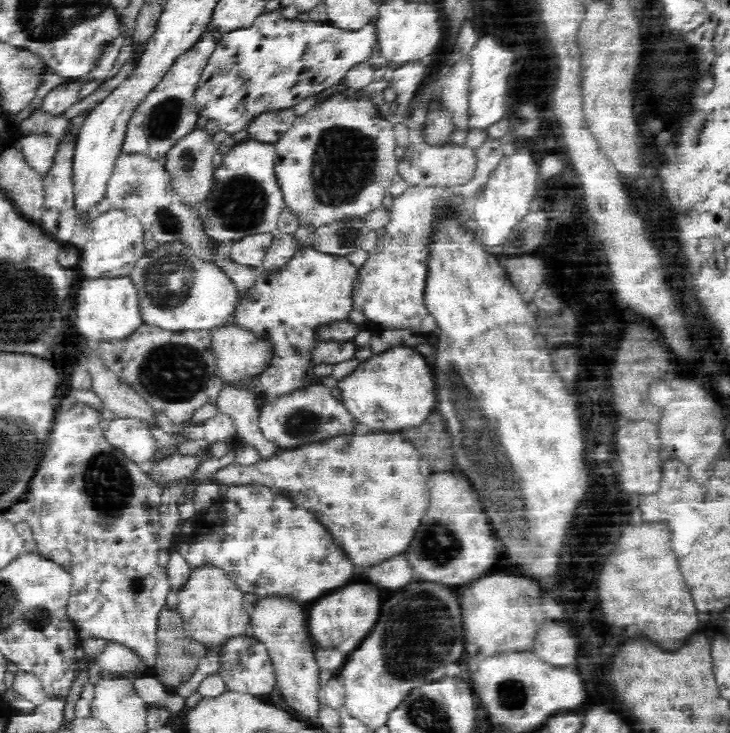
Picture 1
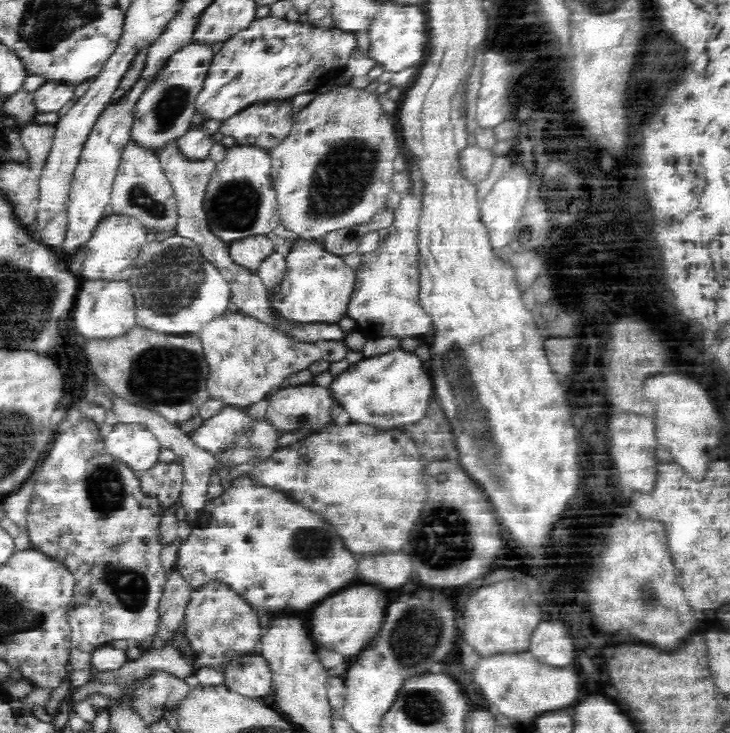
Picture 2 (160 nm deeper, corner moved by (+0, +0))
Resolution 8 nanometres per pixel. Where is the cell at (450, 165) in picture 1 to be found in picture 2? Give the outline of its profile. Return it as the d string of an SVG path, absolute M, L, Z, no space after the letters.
M466 145L459 153L459 173L470 184L478 184L489 172L492 151Z

